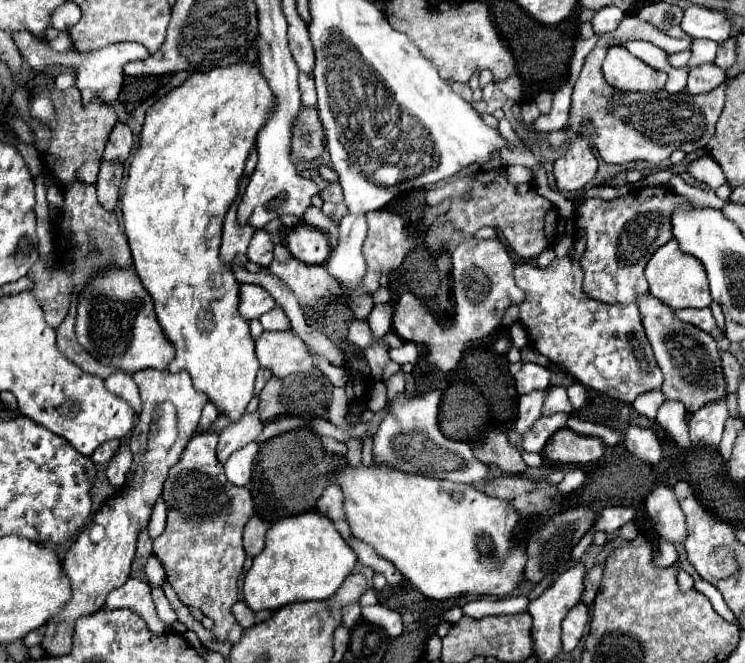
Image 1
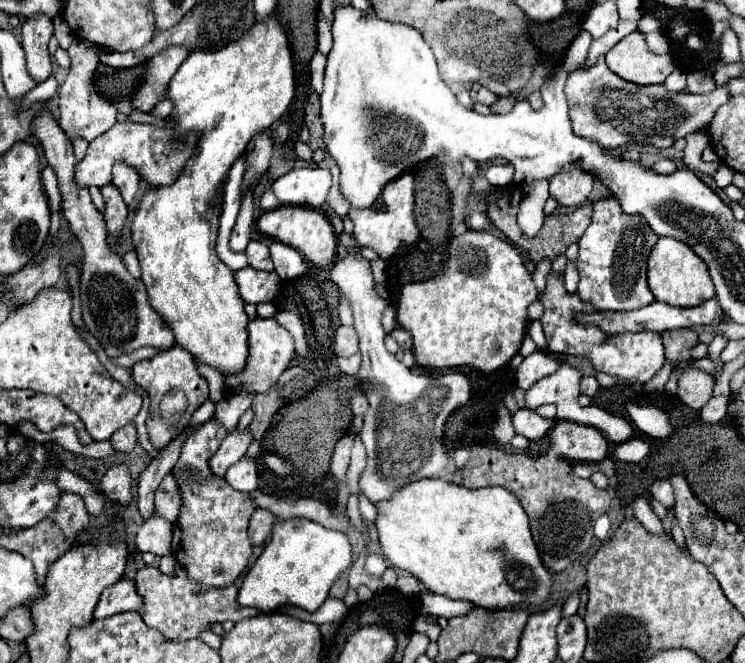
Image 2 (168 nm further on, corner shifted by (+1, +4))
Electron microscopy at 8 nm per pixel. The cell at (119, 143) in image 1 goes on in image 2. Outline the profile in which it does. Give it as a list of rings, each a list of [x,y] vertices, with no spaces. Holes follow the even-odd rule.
[[[125,164],[115,166],[115,168],[113,168],[113,186],[119,188],[125,204],[127,204],[129,208],[133,208],[135,194],[137,194],[137,190],[139,190],[139,174],[137,174],[133,168],[125,166]]]

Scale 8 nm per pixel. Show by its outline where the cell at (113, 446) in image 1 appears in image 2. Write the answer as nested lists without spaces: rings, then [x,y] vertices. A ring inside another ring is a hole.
[[[129,422],[121,430],[117,430],[117,434],[113,434],[111,442],[117,452],[133,452],[133,448],[137,444],[137,430],[135,430],[133,422]]]

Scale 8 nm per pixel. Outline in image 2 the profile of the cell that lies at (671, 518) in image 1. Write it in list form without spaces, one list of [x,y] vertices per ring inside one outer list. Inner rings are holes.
[[[657,478],[651,486],[651,494],[665,506],[671,508],[675,504],[675,496],[673,496],[673,486],[669,482],[669,478]]]

